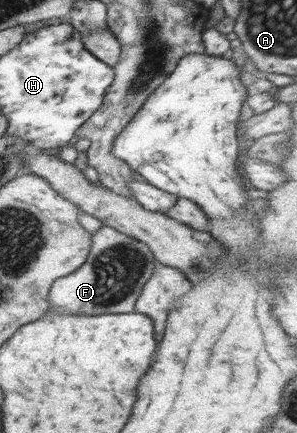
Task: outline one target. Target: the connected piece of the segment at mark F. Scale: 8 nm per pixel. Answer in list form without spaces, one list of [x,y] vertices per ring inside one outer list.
[[[103,226],[92,235],[91,249],[85,263],[73,273],[57,278],[50,287],[50,311],[69,315],[131,313],[145,282],[153,275],[153,252],[134,236]]]

